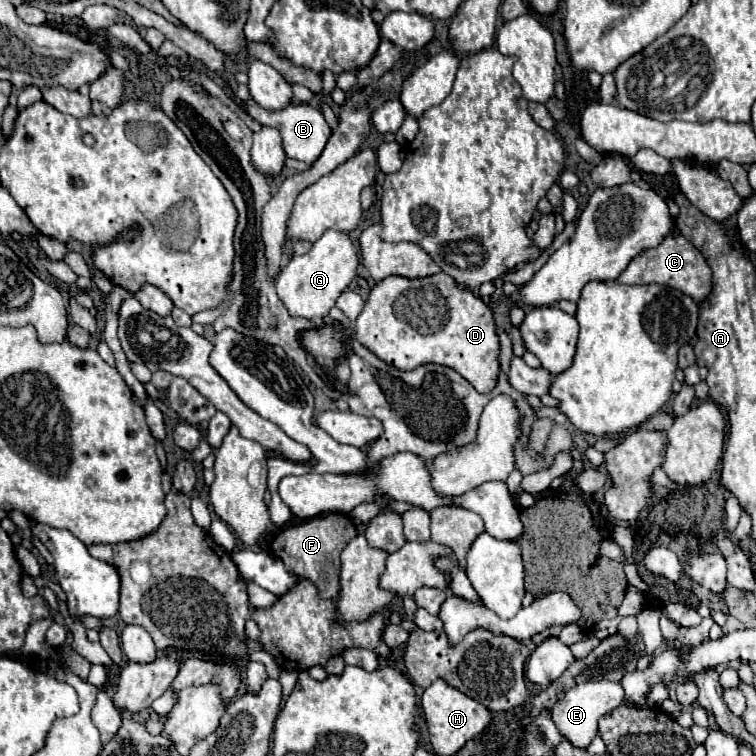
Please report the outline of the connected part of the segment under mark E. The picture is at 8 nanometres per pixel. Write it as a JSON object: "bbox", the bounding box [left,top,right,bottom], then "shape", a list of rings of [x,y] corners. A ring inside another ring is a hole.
{"bbox":[552,681,624,747],"shape":[[[586,681],[570,689],[554,707],[552,719],[560,733],[576,747],[588,747],[598,733],[598,719],[624,703],[624,689],[616,681]]]}

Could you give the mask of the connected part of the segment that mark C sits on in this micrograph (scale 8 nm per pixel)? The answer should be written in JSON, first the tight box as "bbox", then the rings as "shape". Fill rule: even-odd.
{"bbox":[616,235,712,301],"shape":[[[668,235],[658,247],[642,251],[638,257],[634,257],[630,261],[630,265],[626,267],[626,271],[616,281],[628,283],[628,285],[660,283],[660,285],[668,285],[672,289],[680,289],[682,293],[690,295],[694,301],[700,301],[710,293],[710,275],[712,275],[712,271],[706,265],[706,259],[690,241],[686,241],[682,235]]]}

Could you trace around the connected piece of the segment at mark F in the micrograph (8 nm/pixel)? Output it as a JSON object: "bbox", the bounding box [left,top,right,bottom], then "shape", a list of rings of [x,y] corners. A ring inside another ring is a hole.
{"bbox":[272,513,358,597],"shape":[[[328,513],[306,521],[294,521],[292,525],[284,527],[284,531],[280,531],[272,541],[272,553],[278,555],[286,563],[286,567],[294,571],[298,577],[312,579],[320,587],[322,597],[336,597],[340,587],[338,583],[340,553],[356,535],[358,529],[346,515]]]}

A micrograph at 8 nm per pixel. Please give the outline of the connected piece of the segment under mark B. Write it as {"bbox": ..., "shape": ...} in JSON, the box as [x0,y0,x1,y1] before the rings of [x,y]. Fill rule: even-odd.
{"bbox":[244,99,330,165],"shape":[[[248,99],[248,101],[244,101],[244,103],[246,103],[246,111],[248,111],[260,125],[272,125],[272,127],[278,127],[278,129],[280,129],[280,133],[282,133],[282,145],[284,145],[284,151],[286,151],[288,157],[298,159],[298,161],[304,161],[304,163],[308,163],[308,165],[314,163],[314,161],[320,157],[320,153],[322,153],[322,149],[324,149],[324,145],[326,145],[326,141],[328,141],[328,137],[330,137],[330,127],[328,127],[328,123],[324,121],[324,115],[322,115],[320,109],[316,109],[316,107],[308,105],[308,103],[300,103],[300,105],[290,103],[290,105],[286,105],[284,109],[266,111],[266,109],[260,107],[258,103],[254,103],[252,99]]]}

